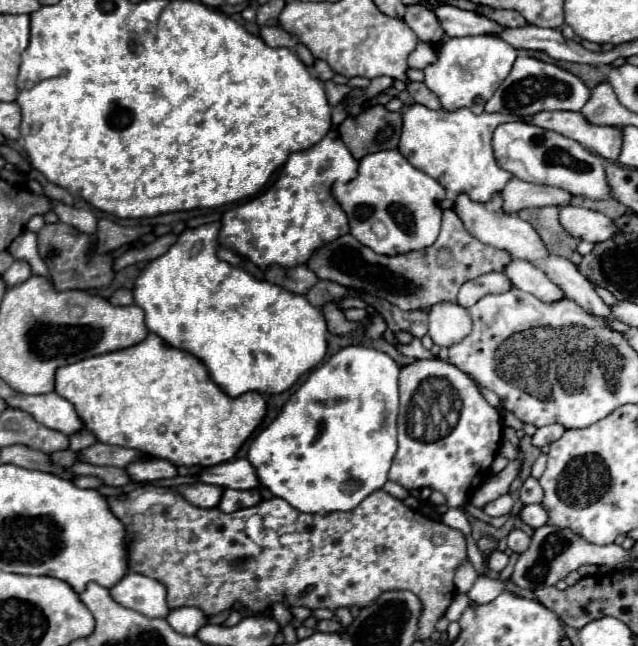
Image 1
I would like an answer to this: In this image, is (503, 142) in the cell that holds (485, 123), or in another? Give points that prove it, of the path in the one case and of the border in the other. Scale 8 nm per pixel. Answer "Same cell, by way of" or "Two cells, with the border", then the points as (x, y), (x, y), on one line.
Two cells, with the border (513, 177), (513, 174), (498, 166), (494, 156), (492, 138), (494, 130), (500, 124), (513, 122), (516, 118)

